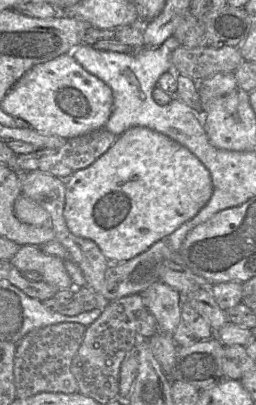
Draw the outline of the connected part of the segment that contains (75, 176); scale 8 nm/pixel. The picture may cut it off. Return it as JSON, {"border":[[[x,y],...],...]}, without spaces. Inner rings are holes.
{"border":[[[134,126],[118,136],[112,146],[87,168],[74,172],[65,179],[66,194],[64,218],[69,230],[76,236],[93,240],[109,261],[125,262],[143,253],[154,243],[167,238],[181,225],[191,220],[209,202],[213,194],[210,172],[186,147],[171,138],[146,127]]]}

